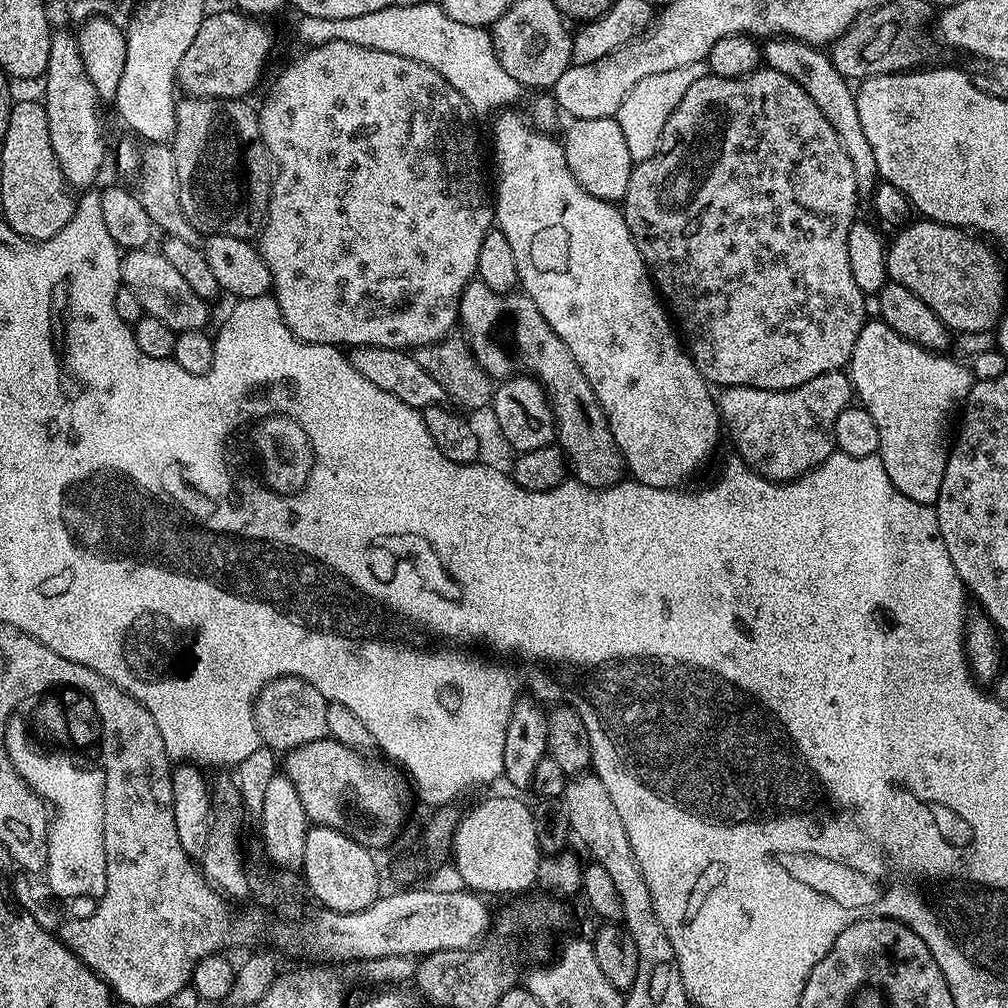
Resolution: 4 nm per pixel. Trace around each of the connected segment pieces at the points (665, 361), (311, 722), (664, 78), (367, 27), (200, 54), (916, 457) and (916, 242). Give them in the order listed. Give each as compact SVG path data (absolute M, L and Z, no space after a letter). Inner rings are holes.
M504 110L495 117L496 121L492 124L492 132L496 135L496 164L500 167L500 177L494 180L494 220L498 225L498 231L506 234L506 242L510 242L510 247L514 250L514 262L518 262L519 287L524 295L528 296L542 310L542 318L550 322L550 330L566 342L570 354L574 354L574 362L586 374L586 382L594 390L598 402L608 419L610 434L614 434L614 442L618 446L620 453L624 455L625 469L630 473L631 479L637 484L645 484L651 488L678 488L681 487L708 459L712 456L712 451L716 448L720 436L722 440L722 421L720 409L714 399L713 389L710 387L704 375L694 366L691 356L688 355L661 297L656 291L656 285L652 282L652 277L648 274L648 267L644 264L642 254L630 234L630 230L624 221L624 213L613 201L594 198L570 174L570 166L566 162L563 143L555 135L549 134L537 127L531 120L516 110Z
M283 676L277 680L272 680L264 685L259 696L254 701L254 715L256 718L256 728L260 732L261 741L272 748L277 748L280 754L287 754L298 746L306 746L312 742L318 742L328 736L328 727L326 726L326 710L329 703L325 696L318 694L310 682L306 682L300 676Z
M704 62L678 66L678 70L666 70L666 74L650 74L650 78L642 78L642 82L638 82L638 86L634 86L630 94L626 94L614 119L622 126L622 134L626 137L626 147L630 149L632 161L645 160L658 151L662 130L670 114L674 114L682 94L686 94L686 90L694 86L698 78L707 75L709 75L708 65Z
M436 2L374 10L374 14L358 14L358 18L300 16L298 22L300 40L308 48L317 48L326 42L354 42L358 46L386 50L390 54L402 54L402 58L414 58L414 62L430 66L430 70L442 74L442 78L446 78L446 82L450 82L450 86L466 98L476 114L507 109L515 105L512 103L522 93L520 83L510 78L502 68L491 31L454 22L454 18L443 12Z
M239 10L232 12L216 12L205 15L204 21L194 37L194 42L183 55L178 66L176 79L179 87L185 88L188 96L201 96L202 98L214 98L215 100L234 100L247 97L248 91L260 80L264 67L268 64L268 55L272 52L272 36L263 28L259 19L245 16Z
M872 318L862 326L846 368L859 403L870 414L870 418L874 418L874 426L878 426L878 460L883 464L884 472L890 474L892 487L906 494L906 498L914 498L914 502L935 505L942 486L942 474L946 474L950 451L948 427L951 424L953 427L958 409L968 398L969 365L951 360L948 354L932 352L929 348L918 346L890 330L890 326L886 326L883 320Z
M927 218L913 219L911 222L903 225L897 232L900 233L893 240L890 240L886 248L889 281L905 284L907 288L914 290L914 294L918 294L918 298L922 298L922 302L926 302L926 306L930 306L930 310L934 310L934 314L938 314L938 318L942 318L942 322L953 333L961 334L970 331L986 331L997 327L1002 315L1000 307L1004 304L1004 268L1000 265L999 258L996 257L997 249L987 239L981 238L979 235L973 234L971 231L963 228L954 228L951 224L940 224L937 220L929 220Z

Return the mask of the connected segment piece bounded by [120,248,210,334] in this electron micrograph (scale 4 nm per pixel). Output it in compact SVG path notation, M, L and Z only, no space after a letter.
M133 248L123 253L120 262L123 287L134 290L145 313L158 318L158 322L166 322L166 326L170 326L173 332L179 334L207 329L209 301L190 290L186 278L182 278L182 274L178 274L178 270L174 270L174 266L166 262L163 251L152 251L148 248Z

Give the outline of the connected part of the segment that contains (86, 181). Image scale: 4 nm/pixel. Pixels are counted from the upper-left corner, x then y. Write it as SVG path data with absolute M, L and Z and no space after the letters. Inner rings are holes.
M53 31L50 62L42 83L42 103L50 126L50 146L54 146L58 166L73 189L91 189L104 168L104 120L100 117L102 101L90 82L79 53L79 42L72 32Z

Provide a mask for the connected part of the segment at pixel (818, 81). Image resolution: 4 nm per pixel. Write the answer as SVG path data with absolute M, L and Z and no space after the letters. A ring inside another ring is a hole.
M787 36L768 38L762 44L762 60L769 68L777 68L786 78L798 82L810 98L814 98L814 106L826 114L826 122L834 126L834 134L838 134L838 142L842 150L846 150L846 158L854 166L854 182L860 194L871 193L878 183L878 173L874 162L874 150L870 150L870 142L866 142L866 134L862 134L862 122L858 118L858 106L853 85L845 76L838 74L832 65L832 57L817 45L807 44L801 40L793 40Z

